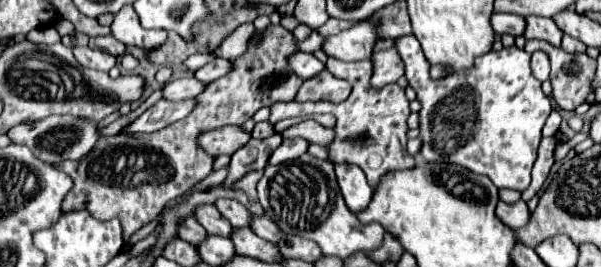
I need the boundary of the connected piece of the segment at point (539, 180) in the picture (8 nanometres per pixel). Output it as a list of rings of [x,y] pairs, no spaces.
[[[553,137],[551,139],[541,139],[539,153],[537,153],[537,161],[535,161],[535,167],[533,167],[533,181],[521,193],[521,199],[523,201],[529,201],[543,187],[547,175],[549,175],[549,169],[553,167],[553,149],[555,149],[555,145],[557,145],[557,141]]]

